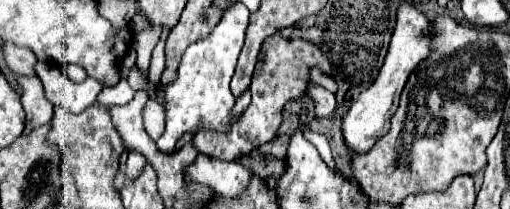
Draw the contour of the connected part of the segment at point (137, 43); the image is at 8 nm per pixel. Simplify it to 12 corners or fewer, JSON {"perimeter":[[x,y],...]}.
{"perimeter":[[148,26],[133,37],[136,65],[148,78],[151,54],[161,26]]}

